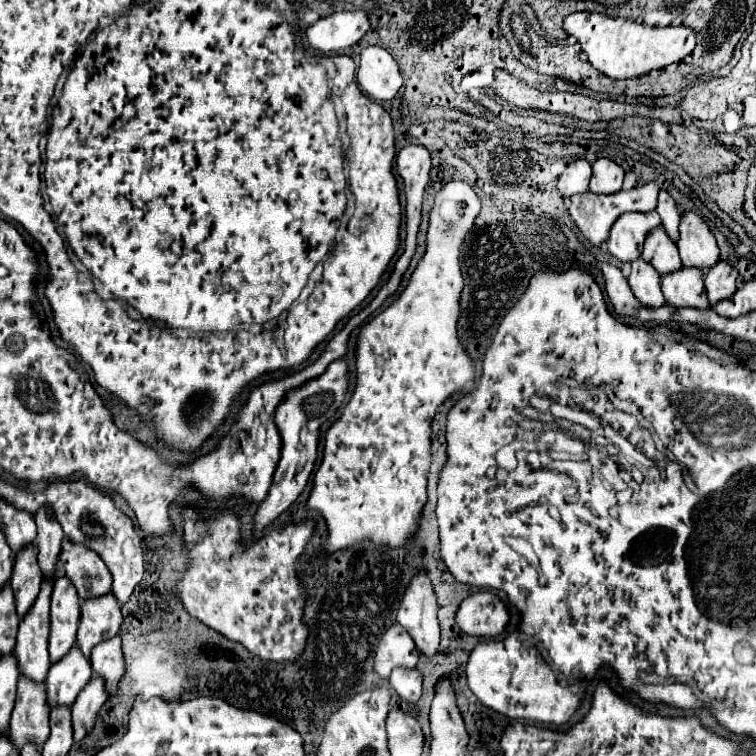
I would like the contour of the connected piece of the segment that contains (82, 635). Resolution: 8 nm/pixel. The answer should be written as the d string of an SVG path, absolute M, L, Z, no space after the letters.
M112 593L92 601L84 601L76 647L84 653L84 657L90 657L90 649L100 641L118 635L120 625L122 625L122 613Z

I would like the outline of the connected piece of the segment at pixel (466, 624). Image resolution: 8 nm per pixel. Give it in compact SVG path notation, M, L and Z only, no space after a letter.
M480 591L464 599L456 611L456 625L474 637L496 637L508 625L510 615L504 603L490 591Z

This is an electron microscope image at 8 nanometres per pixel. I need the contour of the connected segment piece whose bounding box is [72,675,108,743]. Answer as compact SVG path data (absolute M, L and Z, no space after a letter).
M94 675L72 705L72 727L76 743L80 743L94 729L96 715L106 699L108 693L104 691L104 681Z

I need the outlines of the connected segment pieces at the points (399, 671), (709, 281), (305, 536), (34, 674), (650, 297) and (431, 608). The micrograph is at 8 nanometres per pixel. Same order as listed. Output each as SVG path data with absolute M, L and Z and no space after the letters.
M396 667L388 681L390 687L408 703L416 703L422 695L422 675L418 669Z
M724 261L716 263L706 271L704 285L706 285L710 307L714 307L718 301L732 297L732 293L736 293L736 279L738 279L738 271Z
M188 509L184 511L184 519L184 541L190 551L190 569L178 583L178 595L188 613L200 619L204 625L226 635L228 639L242 643L250 653L258 655L264 661L294 661L302 653L308 635L306 627L300 621L306 593L296 577L296 559L312 537L312 521L304 521L302 525L286 525L284 529L266 535L264 541L258 541L254 547L240 547L240 523L234 513L216 513L210 523L192 525L190 521L196 521L198 513Z
M44 581L30 613L20 621L14 657L24 677L42 683L50 669L48 633L50 633L50 593L52 583Z
M642 259L632 261L632 273L628 277L628 285L636 295L636 299L644 303L648 309L658 309L666 303L660 289L660 275L656 273L656 269L652 269L652 265L648 265Z
M420 573L412 579L398 609L398 623L414 639L424 657L434 657L440 641L440 627L436 619L436 597L430 579Z

